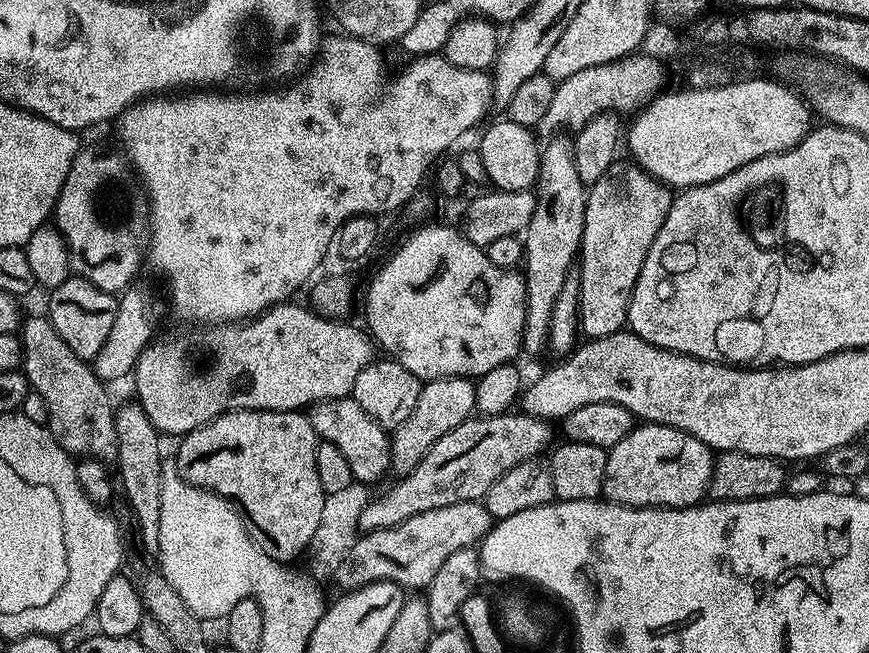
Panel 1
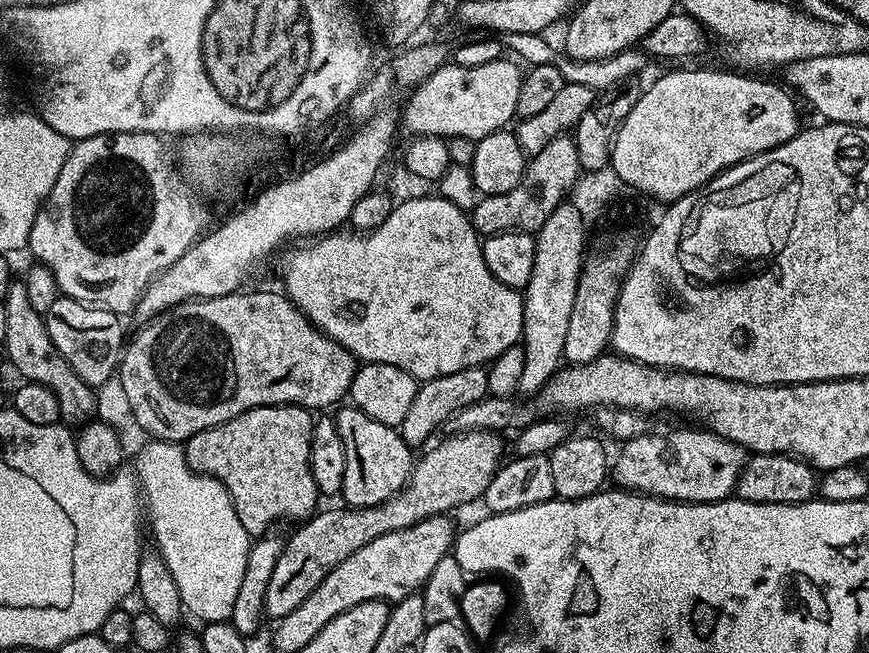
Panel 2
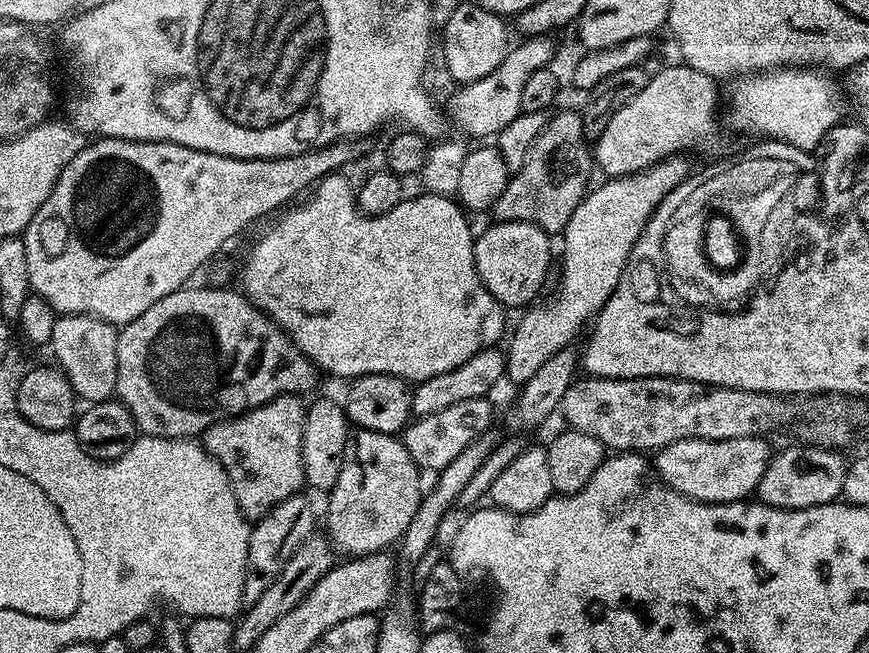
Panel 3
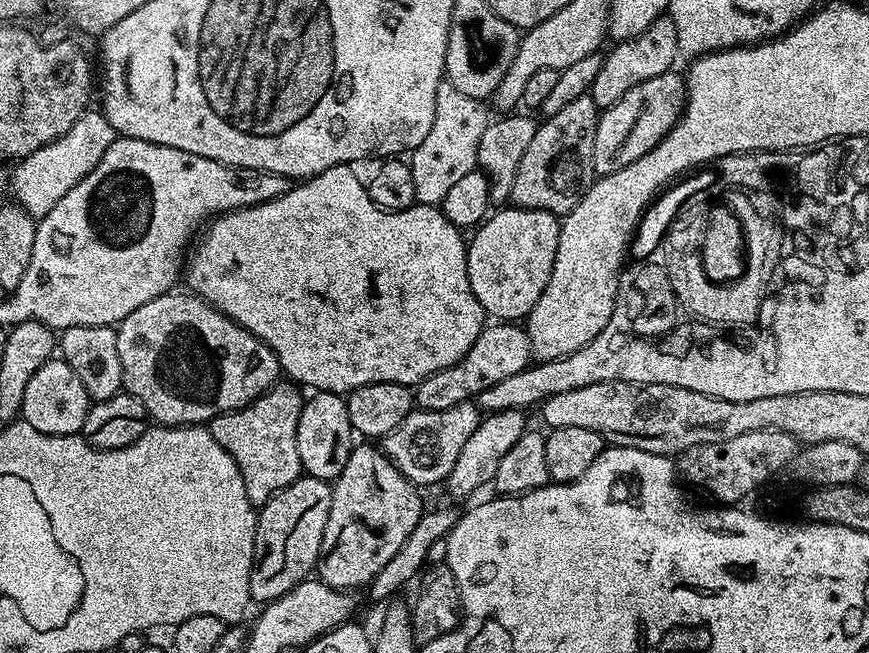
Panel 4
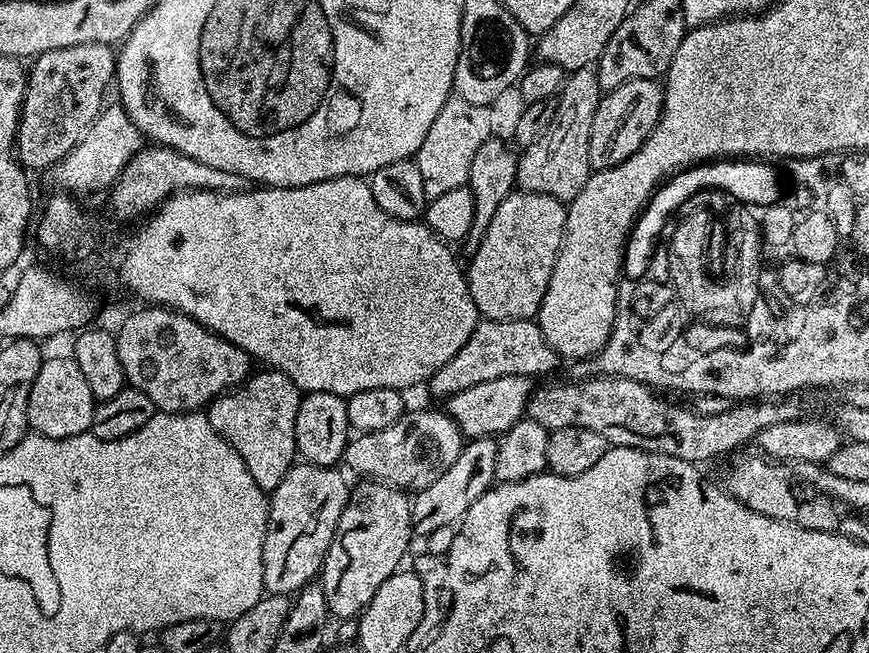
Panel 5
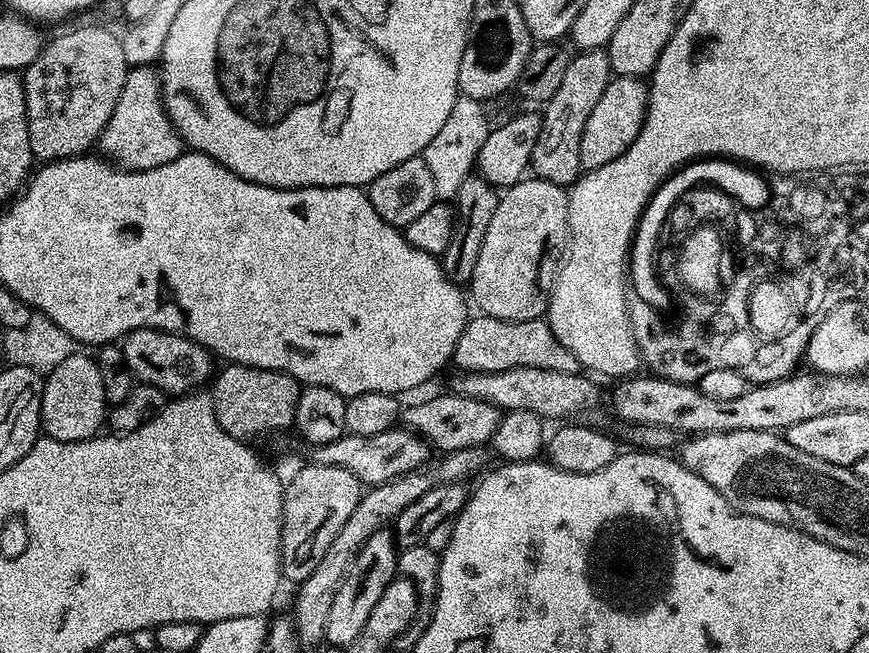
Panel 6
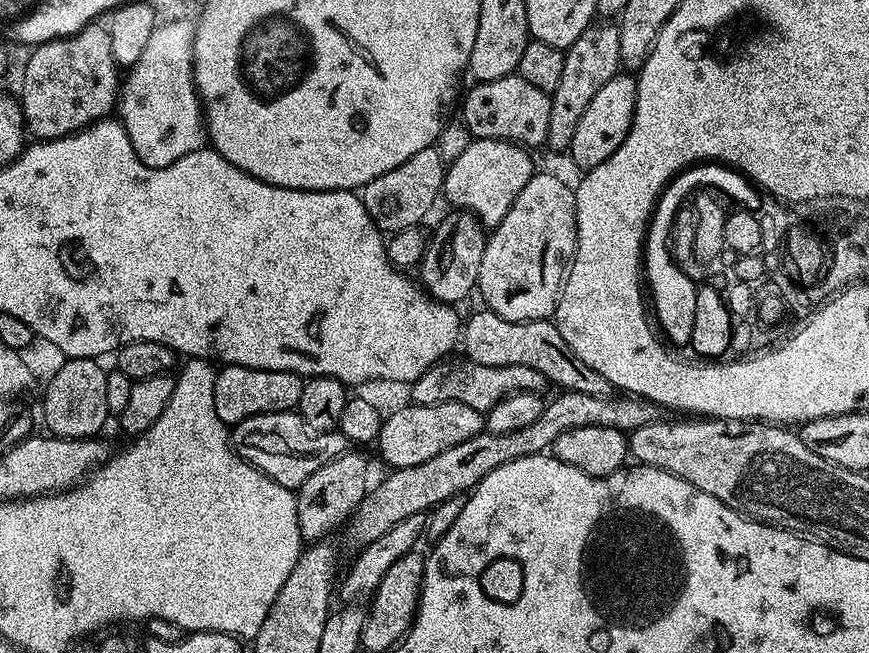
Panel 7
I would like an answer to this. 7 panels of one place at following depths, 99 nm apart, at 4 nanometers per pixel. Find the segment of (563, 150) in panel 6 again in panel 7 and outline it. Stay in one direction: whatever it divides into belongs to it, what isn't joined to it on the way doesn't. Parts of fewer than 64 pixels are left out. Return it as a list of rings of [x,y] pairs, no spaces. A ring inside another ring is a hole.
[[[593,22],[588,29],[565,51],[562,62],[562,78],[558,81],[558,90],[551,92],[550,130],[547,147],[560,152],[571,149],[574,129],[582,119],[586,106],[590,106],[594,94],[605,82],[610,82],[621,71],[620,47],[618,46],[619,27],[612,22]]]

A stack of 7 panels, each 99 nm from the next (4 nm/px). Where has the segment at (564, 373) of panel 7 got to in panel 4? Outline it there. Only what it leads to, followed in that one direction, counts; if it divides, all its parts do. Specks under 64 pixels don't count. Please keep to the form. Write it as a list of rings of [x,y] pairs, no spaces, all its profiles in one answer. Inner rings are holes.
[[[516,322],[489,323],[474,338],[474,346],[454,366],[446,366],[430,374],[421,384],[415,385],[414,404],[417,409],[450,410],[458,402],[479,397],[482,390],[498,386],[502,378],[510,378],[533,363],[534,357],[527,331]]]

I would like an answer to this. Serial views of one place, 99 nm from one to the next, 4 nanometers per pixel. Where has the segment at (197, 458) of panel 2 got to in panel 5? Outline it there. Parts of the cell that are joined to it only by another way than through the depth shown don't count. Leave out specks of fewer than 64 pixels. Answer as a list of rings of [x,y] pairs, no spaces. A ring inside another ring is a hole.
[[[275,370],[253,371],[243,384],[217,396],[207,405],[210,426],[234,449],[238,458],[246,462],[250,478],[258,482],[265,494],[271,494],[282,478],[297,463],[294,422],[298,422],[298,406],[302,395],[300,387],[286,374]]]

